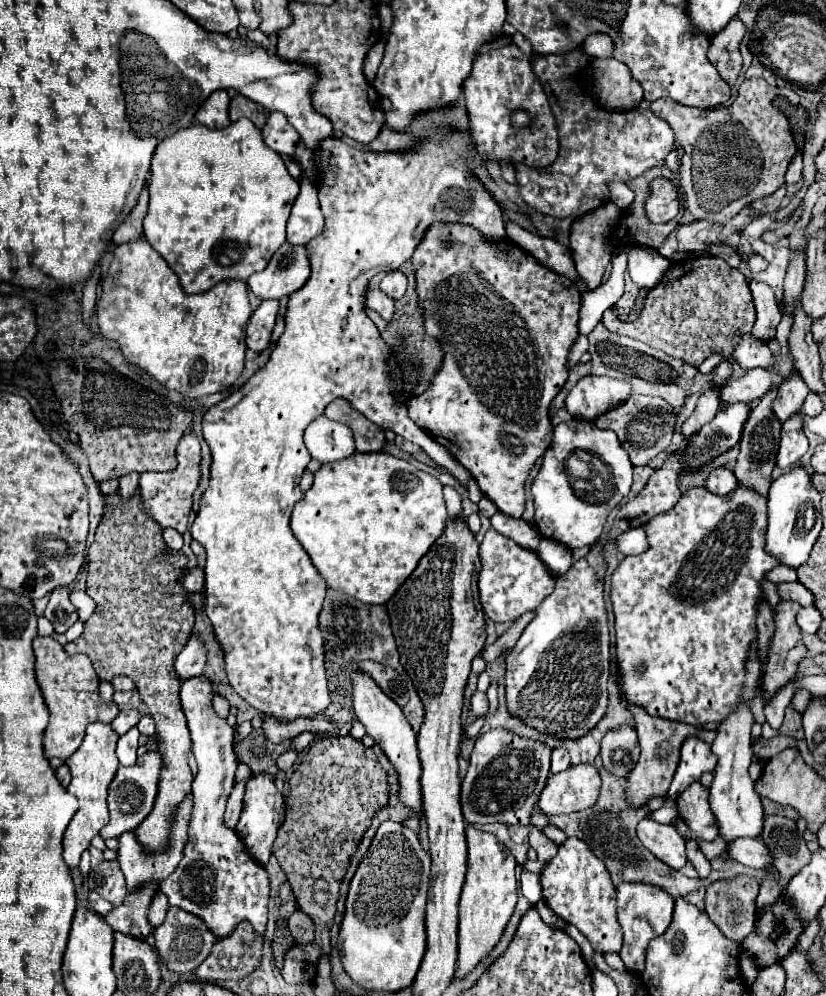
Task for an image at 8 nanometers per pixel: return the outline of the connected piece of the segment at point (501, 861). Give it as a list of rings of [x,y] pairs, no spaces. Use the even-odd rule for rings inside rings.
[[[466,828],[468,840],[468,872],[460,896],[460,926],[458,926],[458,968],[456,976],[468,974],[482,956],[486,956],[500,940],[518,900],[516,884],[516,858],[496,834]]]

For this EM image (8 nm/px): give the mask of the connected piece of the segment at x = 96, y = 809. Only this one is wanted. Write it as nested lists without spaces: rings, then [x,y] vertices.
[[[94,722],[86,728],[86,736],[84,736],[84,742],[78,748],[78,752],[66,760],[66,766],[70,768],[70,774],[72,774],[72,782],[68,786],[68,792],[74,794],[80,802],[78,812],[74,814],[74,818],[68,824],[66,834],[64,834],[64,860],[66,860],[68,868],[78,868],[80,856],[90,846],[90,840],[108,824],[106,792],[108,792],[108,786],[118,770],[118,758],[114,752],[116,740],[118,740],[118,736],[110,728],[110,724]]]

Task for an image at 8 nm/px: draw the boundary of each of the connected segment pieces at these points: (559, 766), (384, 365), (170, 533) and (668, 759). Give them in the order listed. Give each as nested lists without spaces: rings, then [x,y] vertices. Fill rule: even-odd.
[[[562,748],[554,750],[554,752],[552,752],[552,774],[562,772],[562,770],[566,770],[566,768],[570,768],[570,756],[568,756],[566,750],[562,750]]]
[[[434,126],[434,134],[440,136],[440,142],[424,142],[420,138],[416,148],[406,152],[362,152],[340,144],[338,138],[324,138],[314,148],[316,170],[322,178],[318,182],[318,194],[326,228],[318,238],[306,244],[312,274],[300,290],[290,294],[284,314],[286,330],[274,346],[266,366],[226,400],[214,404],[202,420],[212,464],[210,482],[202,494],[200,510],[190,532],[192,538],[204,546],[208,558],[206,614],[214,626],[216,640],[224,650],[226,674],[234,692],[256,710],[276,716],[278,720],[314,716],[330,704],[324,670],[324,640],[318,630],[318,614],[326,596],[326,582],[288,526],[292,508],[302,498],[298,482],[310,462],[310,454],[304,446],[306,426],[322,416],[324,408],[334,398],[342,396],[380,428],[392,430],[418,444],[434,462],[448,468],[462,484],[470,478],[468,470],[460,466],[446,448],[438,446],[430,434],[408,418],[404,402],[394,396],[404,384],[402,378],[396,378],[402,374],[394,374],[400,372],[398,362],[374,322],[366,316],[364,308],[370,278],[382,270],[398,270],[412,256],[432,222],[464,222],[478,228],[490,240],[504,238],[502,210],[494,196],[486,190],[484,182],[474,174],[474,168],[486,166],[488,158],[478,154],[476,144],[466,142],[464,132],[454,126]],[[462,150],[466,150],[466,160],[460,154]]]
[[[164,528],[162,532],[163,539],[167,546],[173,550],[179,551],[184,545],[183,535],[172,528]]]
[[[626,706],[630,710],[630,714],[634,716],[634,728],[638,732],[638,740],[640,740],[640,760],[634,766],[634,770],[628,774],[628,800],[634,806],[644,806],[648,802],[648,798],[652,796],[664,796],[670,788],[670,782],[674,778],[674,770],[678,766],[678,758],[680,758],[680,746],[686,740],[686,736],[698,736],[704,742],[712,742],[714,740],[714,732],[706,732],[700,730],[696,726],[688,726],[682,722],[672,722],[672,720],[664,720],[658,716],[650,716],[642,706]]]

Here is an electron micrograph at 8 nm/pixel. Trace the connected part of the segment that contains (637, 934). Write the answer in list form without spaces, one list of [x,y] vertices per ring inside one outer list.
[[[620,884],[616,888],[618,892],[618,922],[624,932],[624,944],[620,950],[620,958],[624,960],[626,968],[630,972],[640,974],[646,966],[646,948],[652,938],[662,936],[670,922],[672,922],[672,912],[674,912],[674,900],[670,894],[664,890],[658,890],[656,886],[646,886],[646,884]]]

